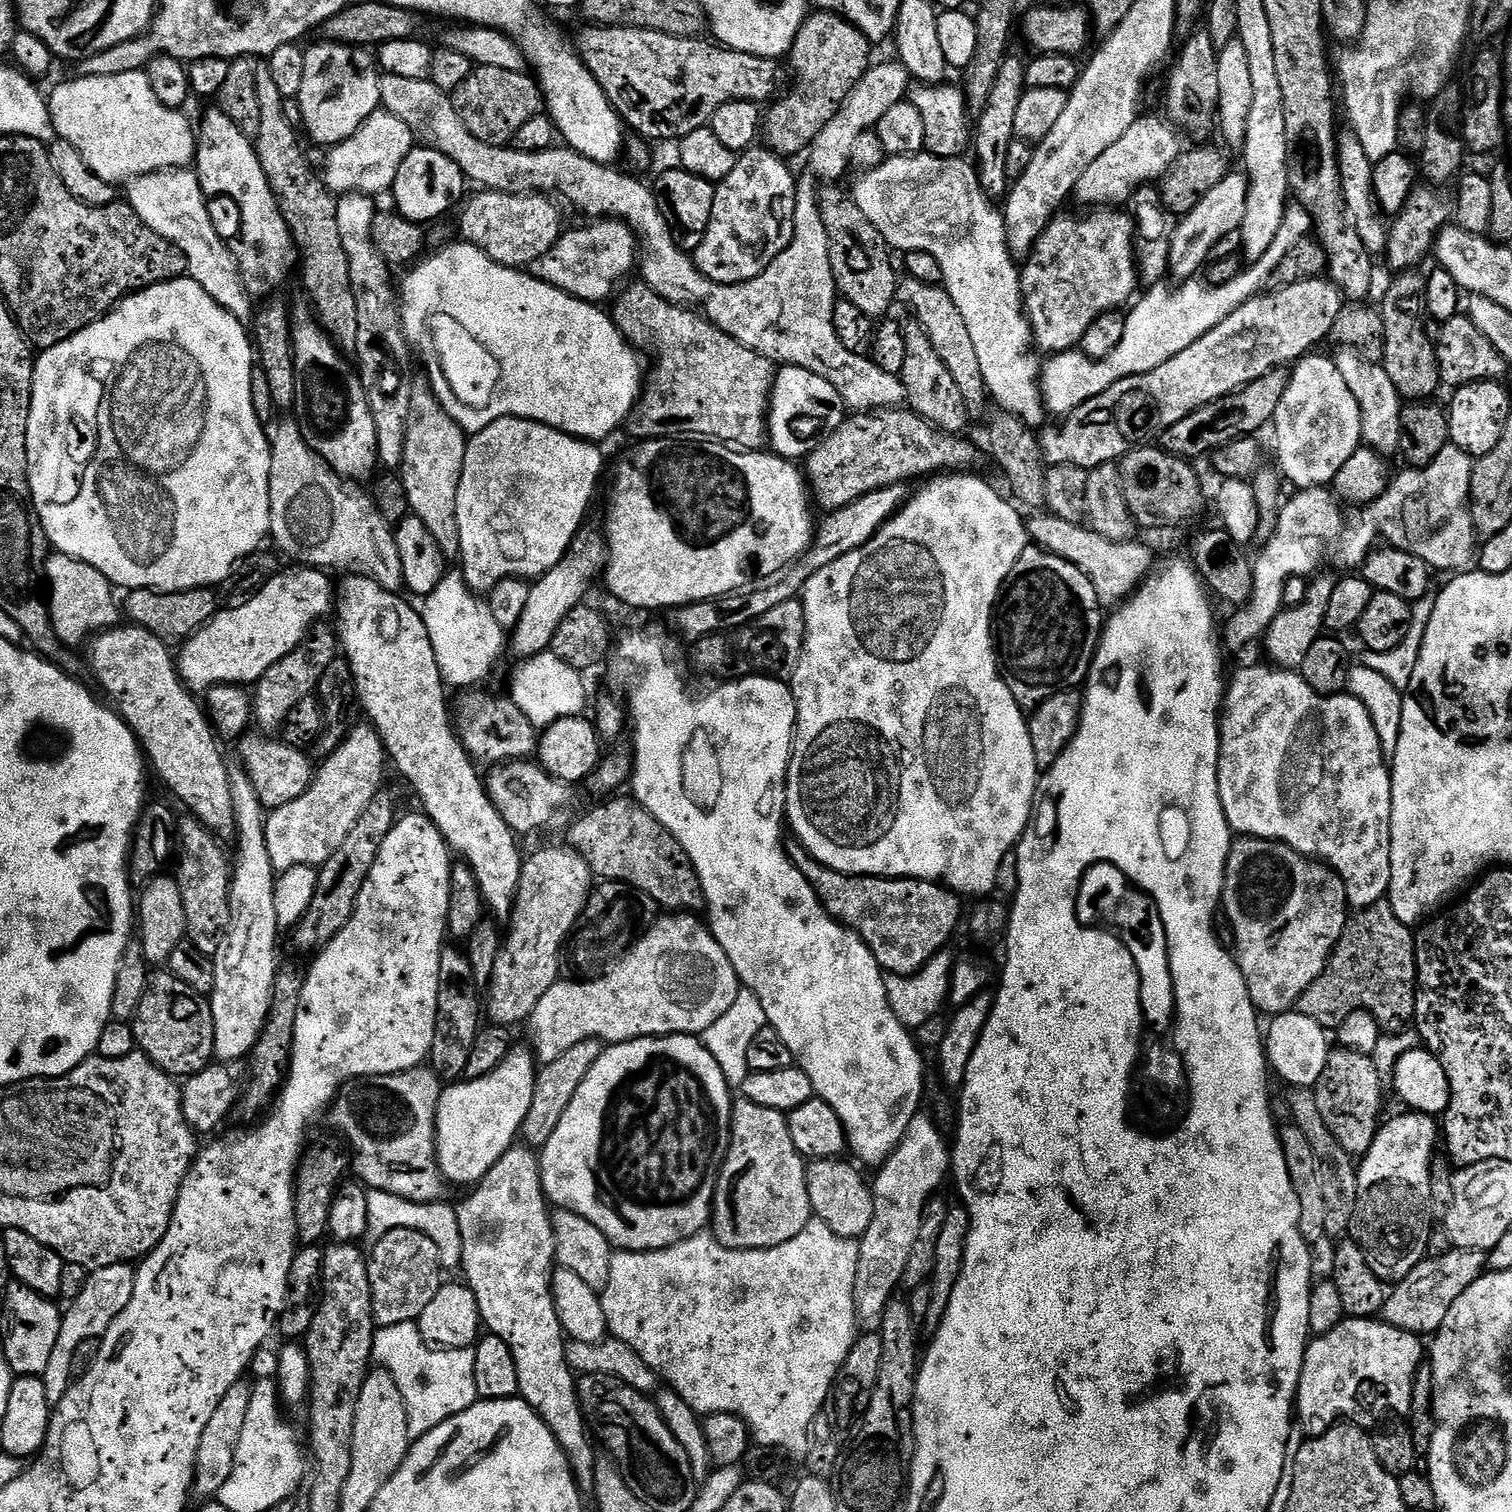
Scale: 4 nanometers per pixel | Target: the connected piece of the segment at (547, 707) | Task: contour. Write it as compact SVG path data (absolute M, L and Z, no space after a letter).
M551 650L525 659L524 664L512 676L510 698L526 714L526 718L537 729L543 730L548 725L562 718L581 715L588 704L588 692L584 689L584 680L577 669L566 666Z

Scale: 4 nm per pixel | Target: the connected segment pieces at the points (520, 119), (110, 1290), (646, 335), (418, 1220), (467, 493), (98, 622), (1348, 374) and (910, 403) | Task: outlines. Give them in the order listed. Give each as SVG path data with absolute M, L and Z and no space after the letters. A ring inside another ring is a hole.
M495 66L473 67L452 96L452 104L474 138L499 148L511 145L512 136L545 107L539 85L527 71L498 70Z
M131 1263L97 1268L89 1275L88 1281L76 1300L67 1305L68 1312L66 1308L60 1322L58 1342L54 1342L50 1363L47 1364L42 1377L49 1405L55 1406L67 1394L73 1383L74 1377L70 1370L70 1362L74 1350L78 1350L78 1346L82 1346L82 1342L100 1340L108 1333L108 1327L114 1322L114 1318L118 1318L118 1314L122 1314L122 1310L126 1310L134 1292L135 1281L136 1268Z
M637 282L637 284L631 284L632 283L629 283L627 287L625 287L623 291L615 297L615 300L617 299L616 305L614 305L612 309L610 308L610 315L613 322L616 324L617 330L624 335L624 339L641 353L649 352L649 354L656 359L656 365L653 366L652 372L650 368L650 379L643 385L640 399L634 409L634 415L627 421L626 432L629 432L630 435L636 436L635 438L639 438L640 440L650 440L653 438L696 437L702 440L715 440L721 444L735 446L737 449L746 452L761 451L761 449L769 443L768 403L772 401L772 384L775 382L777 374L777 369L774 367L772 361L766 359L762 354L758 354L754 350L750 350L746 346L742 346L742 342L738 342L734 338L730 338L730 334L726 334L722 330L718 330L718 326L714 326L699 311L693 310L688 306L672 304L666 298L662 298L658 295L657 292L646 283Z
M369 1189L367 1196L367 1210L370 1216L367 1219L367 1234L363 1241L369 1245L374 1245L380 1241L392 1229L412 1229L419 1233L426 1234L436 1247L438 1247L440 1265L445 1270L456 1271L461 1267L461 1230L458 1226L456 1208L453 1205L444 1204L443 1201L434 1203L414 1203L413 1200L402 1198L400 1195L390 1194L388 1191L378 1191Z
M517 416L498 418L498 422L490 422L486 430L471 433L467 441L456 507L460 535L458 568L464 580L473 592L488 594L503 580L544 576L558 566L570 542L585 527L584 515L604 472L603 454L591 440L579 440L542 422Z
M49 555L44 564L46 577L46 603L52 615L52 625L60 643L73 649L79 644L91 641L107 628L117 627L122 620L122 608L116 604L117 589L94 566L73 556ZM48 584L48 588L47 588ZM121 616L121 620L120 620Z
M1340 350L1334 359L1338 366L1338 374L1346 381L1350 394L1354 394L1354 402L1358 402L1360 411L1360 435L1367 447L1381 454L1395 453L1399 446L1399 414L1402 397L1390 382L1390 374L1386 374L1383 363L1375 364L1360 356L1356 350Z
M915 318L909 319L909 324L905 323L903 329L906 338L906 363L902 365L899 378L904 387L907 407L933 424L939 432L963 433L963 428L970 423L970 417L966 402L958 390L958 382L954 382L950 370L946 370L946 362L938 358L934 342L930 342L926 330Z

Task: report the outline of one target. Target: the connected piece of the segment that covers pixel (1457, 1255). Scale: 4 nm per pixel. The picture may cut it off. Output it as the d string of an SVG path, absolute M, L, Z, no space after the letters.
M1449 1250L1444 1257L1425 1258L1418 1267L1410 1270L1405 1280L1399 1281L1396 1288L1387 1293L1382 1319L1386 1324L1393 1324L1403 1332L1417 1334L1435 1334L1439 1332L1450 1306L1473 1284L1477 1278L1485 1275L1486 1256L1483 1252Z

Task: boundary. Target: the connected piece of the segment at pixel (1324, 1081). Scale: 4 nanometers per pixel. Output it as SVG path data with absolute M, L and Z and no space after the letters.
M1351 1046L1333 1047L1328 1053L1326 1070L1322 1074L1319 1084L1315 1087L1318 1107L1322 1112L1326 1126L1334 1134L1334 1138L1345 1148L1353 1157L1363 1157L1370 1150L1376 1130L1381 1123L1380 1107L1384 1104L1384 1084L1380 1081L1382 1070L1376 1065L1375 1059L1371 1055L1358 1052Z

